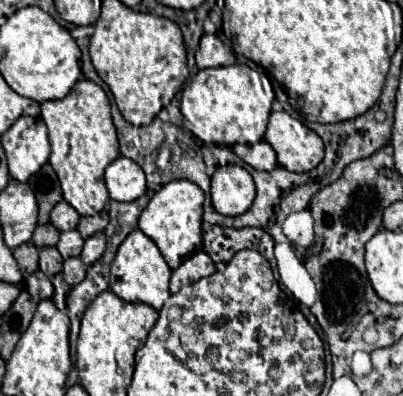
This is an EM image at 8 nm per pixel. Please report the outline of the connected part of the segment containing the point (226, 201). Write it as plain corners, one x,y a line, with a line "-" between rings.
225,165
211,177
213,207
221,215
241,215
255,199
255,181
247,169
239,165

